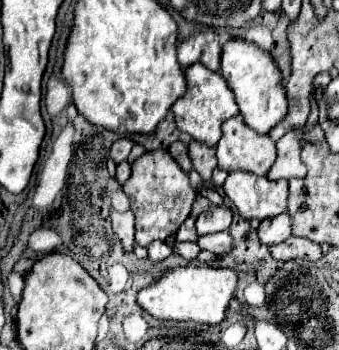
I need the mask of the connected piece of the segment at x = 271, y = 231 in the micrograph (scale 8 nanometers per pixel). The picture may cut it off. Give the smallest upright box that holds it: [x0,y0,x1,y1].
[258,214,290,246]

